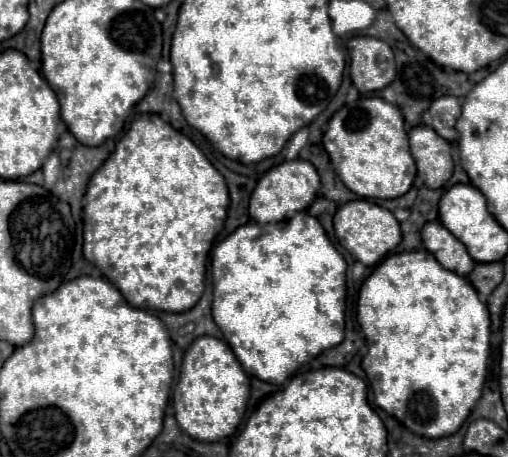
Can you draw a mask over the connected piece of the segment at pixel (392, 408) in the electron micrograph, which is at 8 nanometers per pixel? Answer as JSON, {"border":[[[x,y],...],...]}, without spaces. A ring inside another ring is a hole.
{"border":[[[419,249],[419,251],[409,251],[409,253],[395,253],[389,255],[363,283],[361,291],[359,291],[359,301],[357,301],[357,321],[367,337],[367,355],[361,361],[363,371],[367,373],[367,379],[373,387],[373,395],[375,395],[375,405],[385,409],[389,415],[393,415],[395,419],[399,419],[407,429],[411,429],[413,433],[427,437],[427,439],[437,439],[437,437],[447,437],[453,435],[463,421],[467,419],[467,415],[471,413],[471,409],[475,407],[477,399],[481,397],[483,391],[483,383],[485,383],[485,375],[487,375],[487,359],[490,356],[490,314],[487,307],[479,301],[475,287],[461,275],[453,273],[453,271],[445,271],[445,267],[441,267],[441,263],[437,263],[437,259],[433,259],[433,253]]]}

